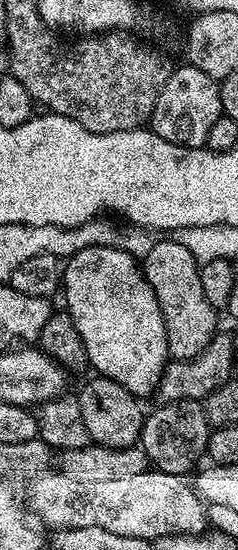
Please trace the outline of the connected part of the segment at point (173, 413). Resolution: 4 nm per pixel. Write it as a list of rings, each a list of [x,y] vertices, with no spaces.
[[[174,401],[164,403],[161,409],[156,409],[153,413],[151,410],[145,416],[138,445],[147,455],[149,462],[163,473],[188,475],[188,472],[191,474],[201,464],[200,457],[202,461],[208,452],[209,432],[210,426],[201,402]]]

